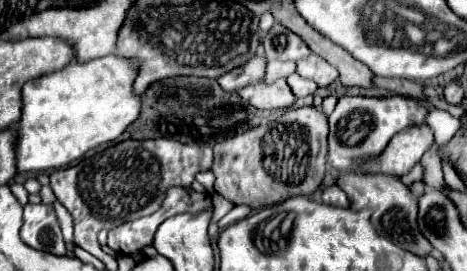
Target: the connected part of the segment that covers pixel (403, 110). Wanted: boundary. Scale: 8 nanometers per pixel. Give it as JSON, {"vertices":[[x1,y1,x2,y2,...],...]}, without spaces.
{"vertices":[[340,97,334,113,328,117,330,135,328,135,328,163,338,171,350,171,360,159,374,159,380,151,386,149,388,141,402,129,410,125,422,125,428,109,416,99,406,97]]}

